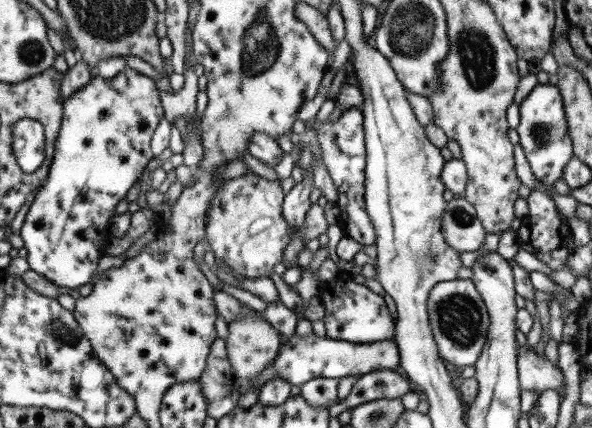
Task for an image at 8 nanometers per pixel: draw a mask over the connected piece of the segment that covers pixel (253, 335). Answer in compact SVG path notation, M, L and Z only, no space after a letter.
M248 311L242 317L238 317L236 321L227 323L228 334L225 339L225 349L227 352L227 361L232 366L236 379L251 380L256 377L268 364L274 361L274 357L278 355L279 344L282 339L262 317L258 317L256 313Z

